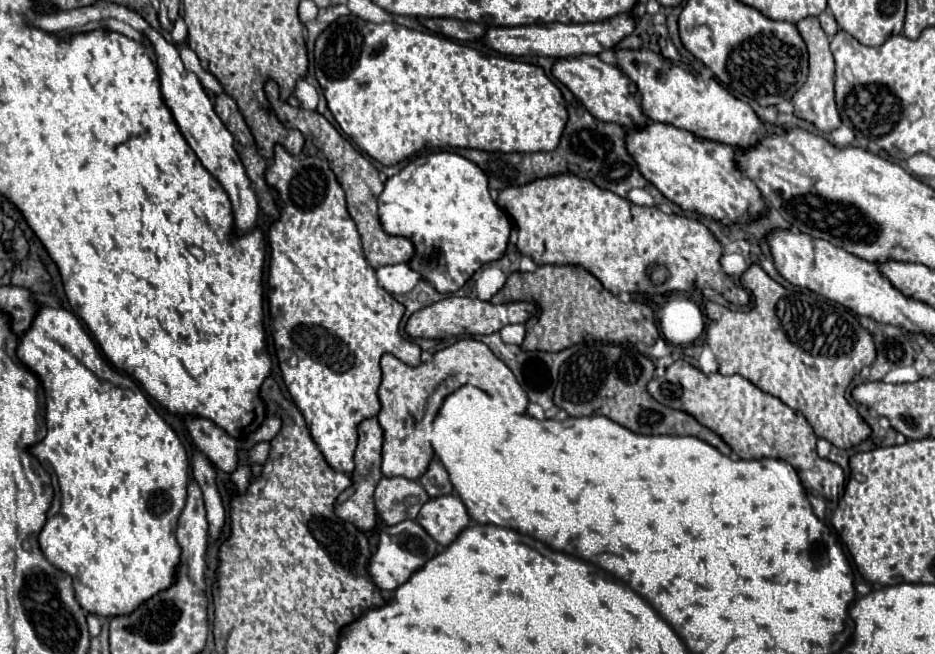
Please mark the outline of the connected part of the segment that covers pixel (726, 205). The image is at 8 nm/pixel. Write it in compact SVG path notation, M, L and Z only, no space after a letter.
M650 121L644 127L632 127L626 133L626 149L636 161L640 173L670 201L686 211L712 217L722 223L748 221L768 207L754 183L736 169L730 145L700 139L690 131L668 123Z

